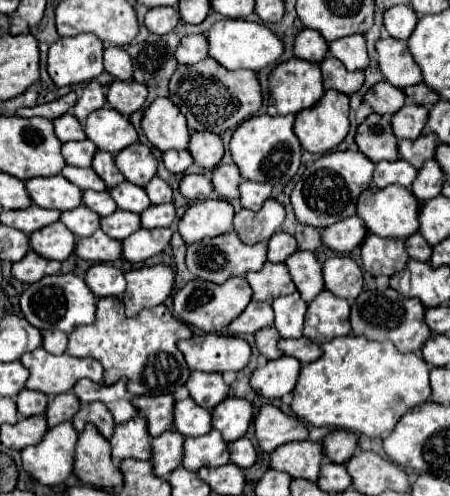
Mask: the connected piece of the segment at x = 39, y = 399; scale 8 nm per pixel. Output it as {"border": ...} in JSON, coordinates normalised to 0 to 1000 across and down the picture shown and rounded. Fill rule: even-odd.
{"border":[[[47,784],[38,796],[38,829],[47,841],[69,841],[69,837],[96,837],[104,825],[109,800],[87,792],[87,788],[64,788]]]}

